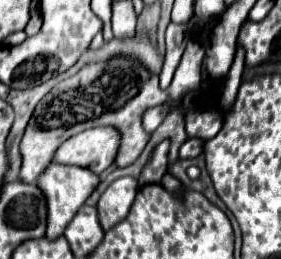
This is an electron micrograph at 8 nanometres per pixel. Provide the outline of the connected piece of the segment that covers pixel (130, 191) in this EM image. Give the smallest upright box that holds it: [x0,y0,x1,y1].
[97,178,139,232]

